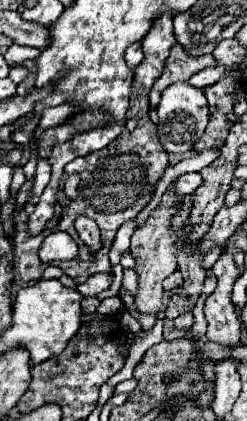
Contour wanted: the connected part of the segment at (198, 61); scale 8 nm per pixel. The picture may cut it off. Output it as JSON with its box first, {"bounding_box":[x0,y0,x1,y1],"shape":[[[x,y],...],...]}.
{"bounding_box":[150,45,216,109],"shape":[[[174,45],[172,51],[170,51],[170,57],[168,57],[168,63],[166,63],[166,69],[164,69],[162,77],[152,87],[152,93],[150,93],[152,109],[158,107],[160,95],[162,95],[162,91],[170,83],[174,83],[174,81],[188,81],[194,73],[198,73],[198,71],[202,71],[206,67],[214,67],[214,65],[216,65],[216,59],[212,55],[188,57],[188,53],[180,45]]]}

